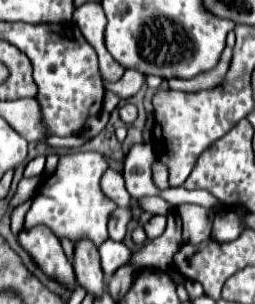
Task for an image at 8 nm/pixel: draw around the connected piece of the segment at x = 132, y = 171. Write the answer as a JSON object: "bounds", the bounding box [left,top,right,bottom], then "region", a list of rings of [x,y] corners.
{"bounds":[125,144,163,200],"region":[[[137,144],[131,148],[131,152],[125,156],[125,186],[133,200],[141,200],[147,196],[161,196],[163,190],[159,190],[151,180],[151,164],[155,160],[155,148],[153,144]]]}

